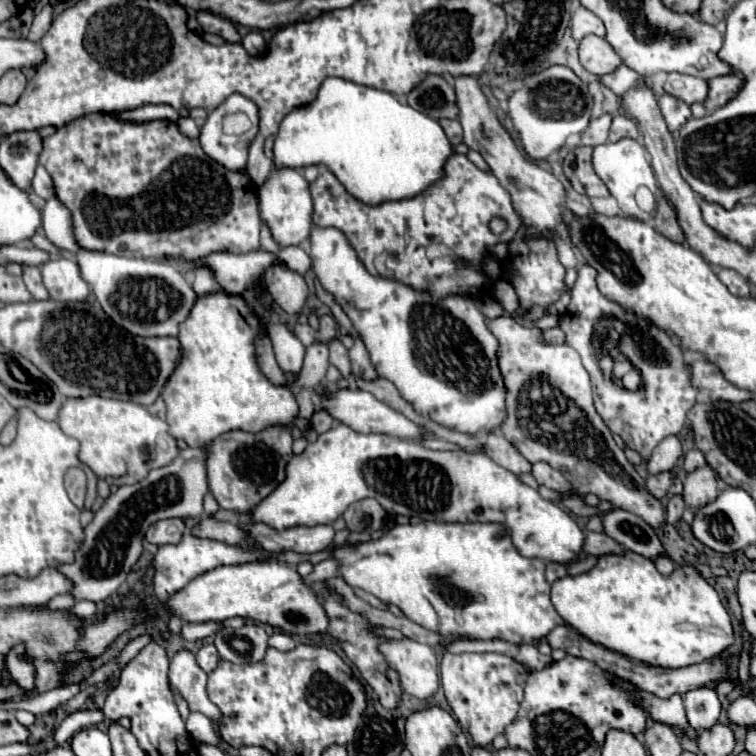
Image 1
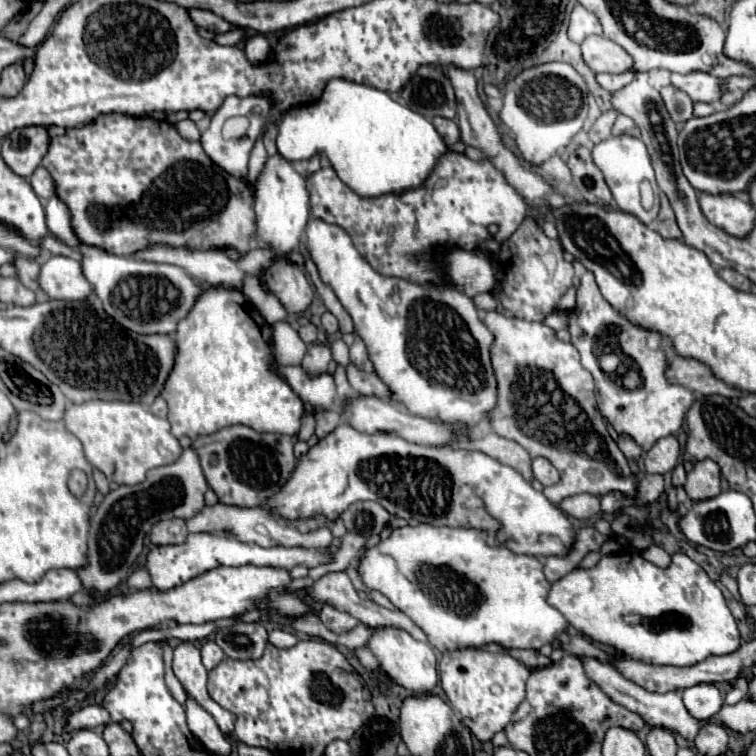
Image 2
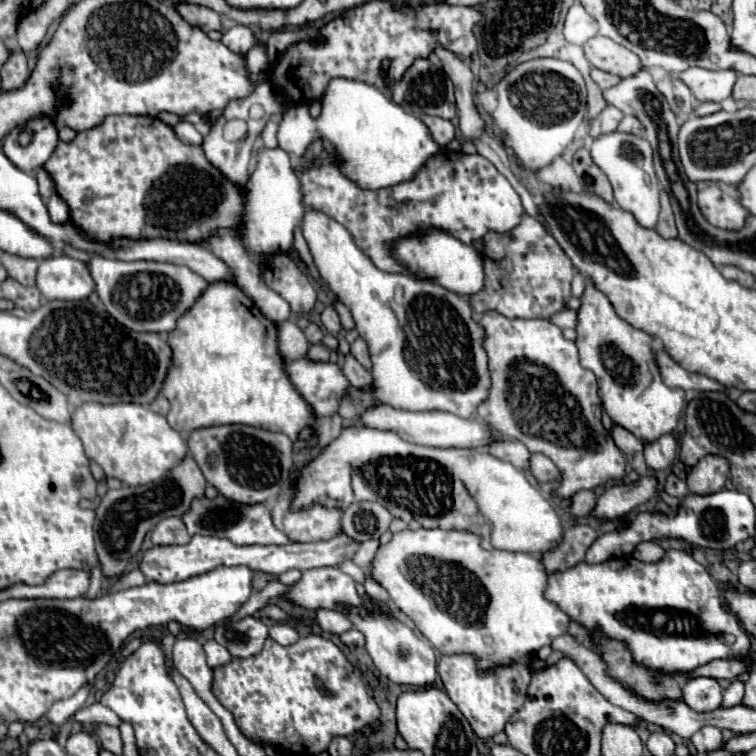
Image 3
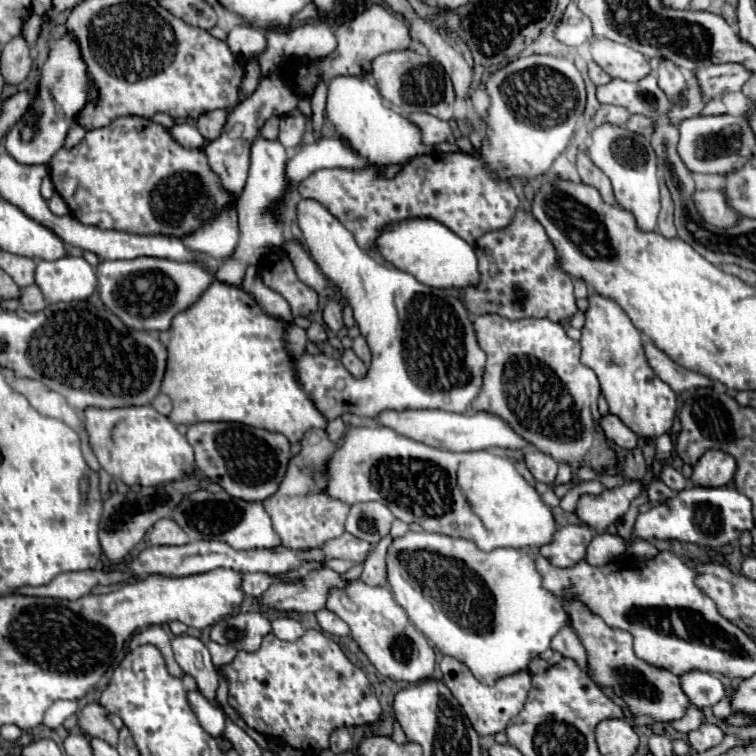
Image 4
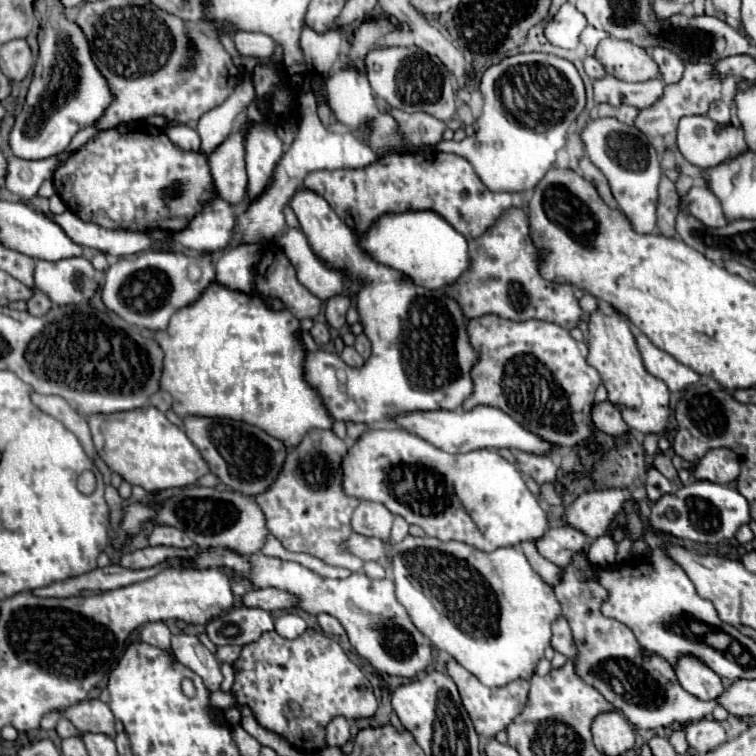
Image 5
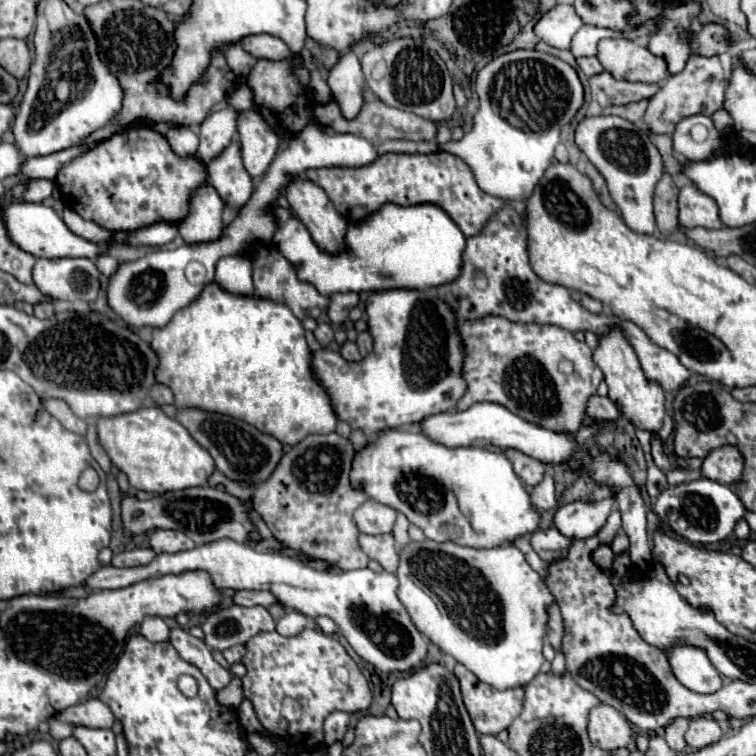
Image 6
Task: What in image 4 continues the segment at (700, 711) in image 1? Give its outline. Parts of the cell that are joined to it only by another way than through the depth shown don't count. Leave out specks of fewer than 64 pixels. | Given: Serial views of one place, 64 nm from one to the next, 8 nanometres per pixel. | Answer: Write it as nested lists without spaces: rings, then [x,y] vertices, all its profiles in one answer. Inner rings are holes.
[[[690,670],[680,676],[680,684],[690,702],[698,708],[712,708],[718,700],[726,696],[724,686],[718,676],[702,670]]]

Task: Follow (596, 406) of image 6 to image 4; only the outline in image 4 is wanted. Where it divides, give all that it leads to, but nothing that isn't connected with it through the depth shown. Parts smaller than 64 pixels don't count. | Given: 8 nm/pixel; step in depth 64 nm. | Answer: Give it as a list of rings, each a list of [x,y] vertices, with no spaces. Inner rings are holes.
[[[612,412],[600,416],[600,426],[606,434],[608,440],[616,442],[618,446],[626,448],[626,450],[634,450],[638,446],[638,436]]]

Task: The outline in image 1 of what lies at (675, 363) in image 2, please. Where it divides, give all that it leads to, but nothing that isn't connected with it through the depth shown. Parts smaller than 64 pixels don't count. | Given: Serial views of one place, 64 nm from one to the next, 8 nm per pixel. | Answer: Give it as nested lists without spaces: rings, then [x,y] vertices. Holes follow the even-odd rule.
[[[694,360],[694,362],[688,362],[686,366],[692,372],[692,386],[698,390],[708,390],[714,400],[726,400],[732,404],[740,404],[742,400],[750,400],[752,396],[748,390],[740,390],[738,386],[730,384],[722,376],[722,372],[706,360]]]

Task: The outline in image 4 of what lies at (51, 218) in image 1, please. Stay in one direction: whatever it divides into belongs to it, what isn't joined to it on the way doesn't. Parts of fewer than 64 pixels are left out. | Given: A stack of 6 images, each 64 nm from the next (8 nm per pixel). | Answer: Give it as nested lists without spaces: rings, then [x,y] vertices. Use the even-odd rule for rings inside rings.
[[[54,194],[54,196],[48,200],[48,208],[50,208],[54,214],[58,214],[58,216],[68,214],[68,206],[66,206],[66,202],[64,202],[58,194]]]

